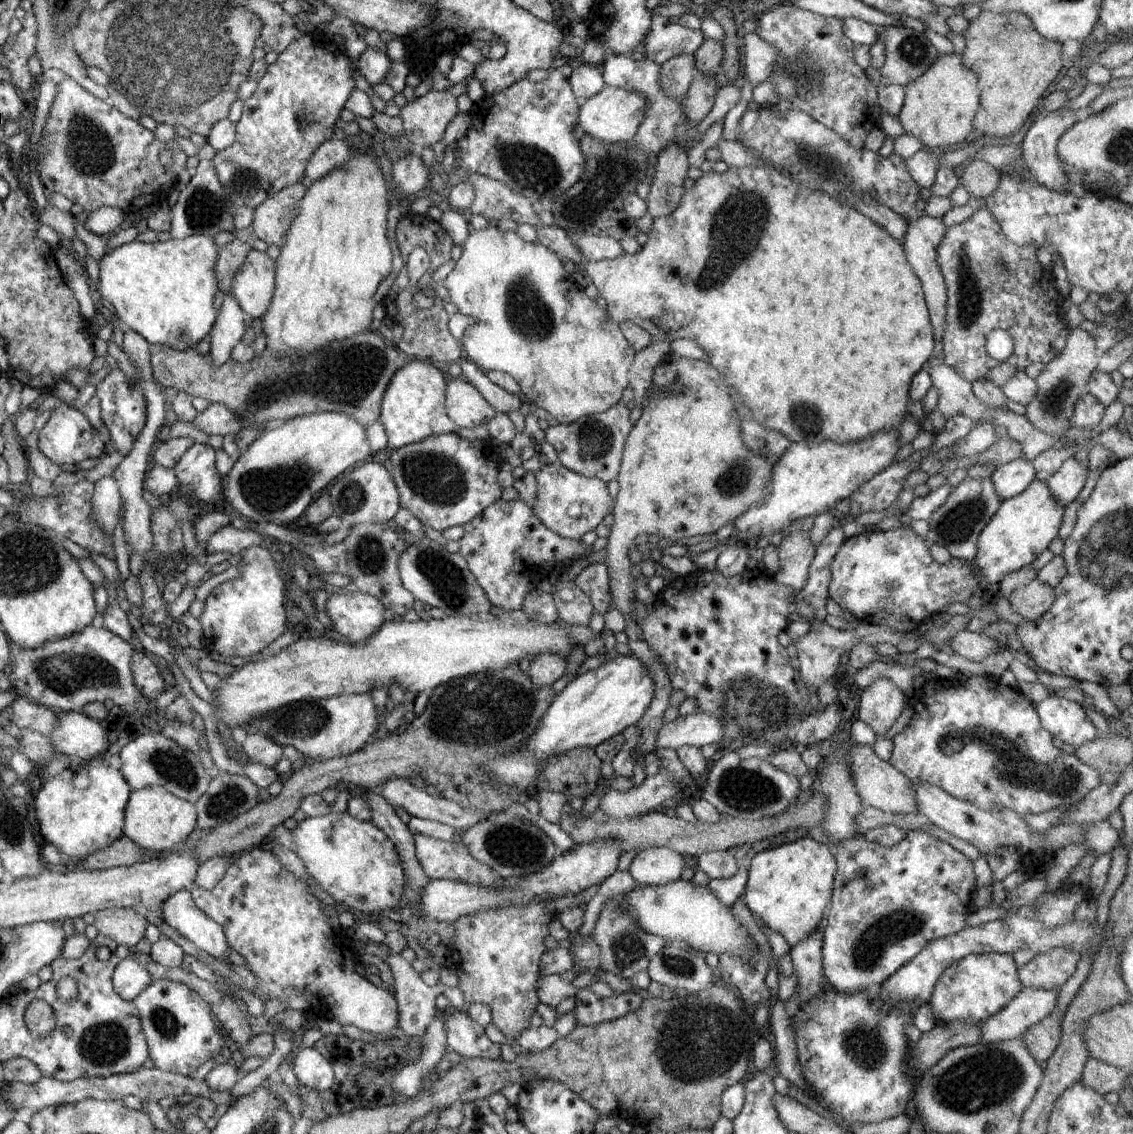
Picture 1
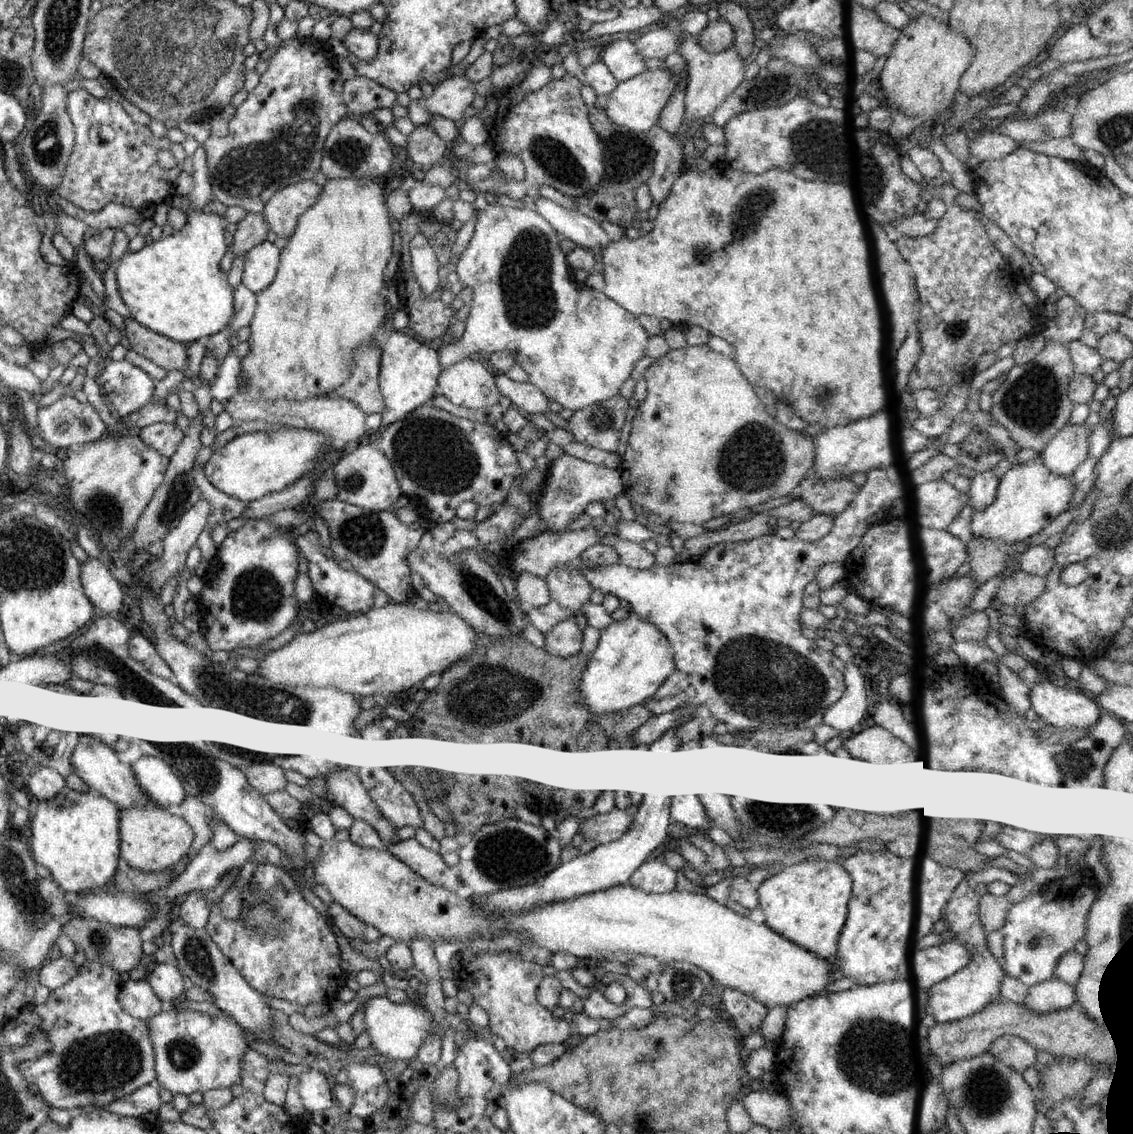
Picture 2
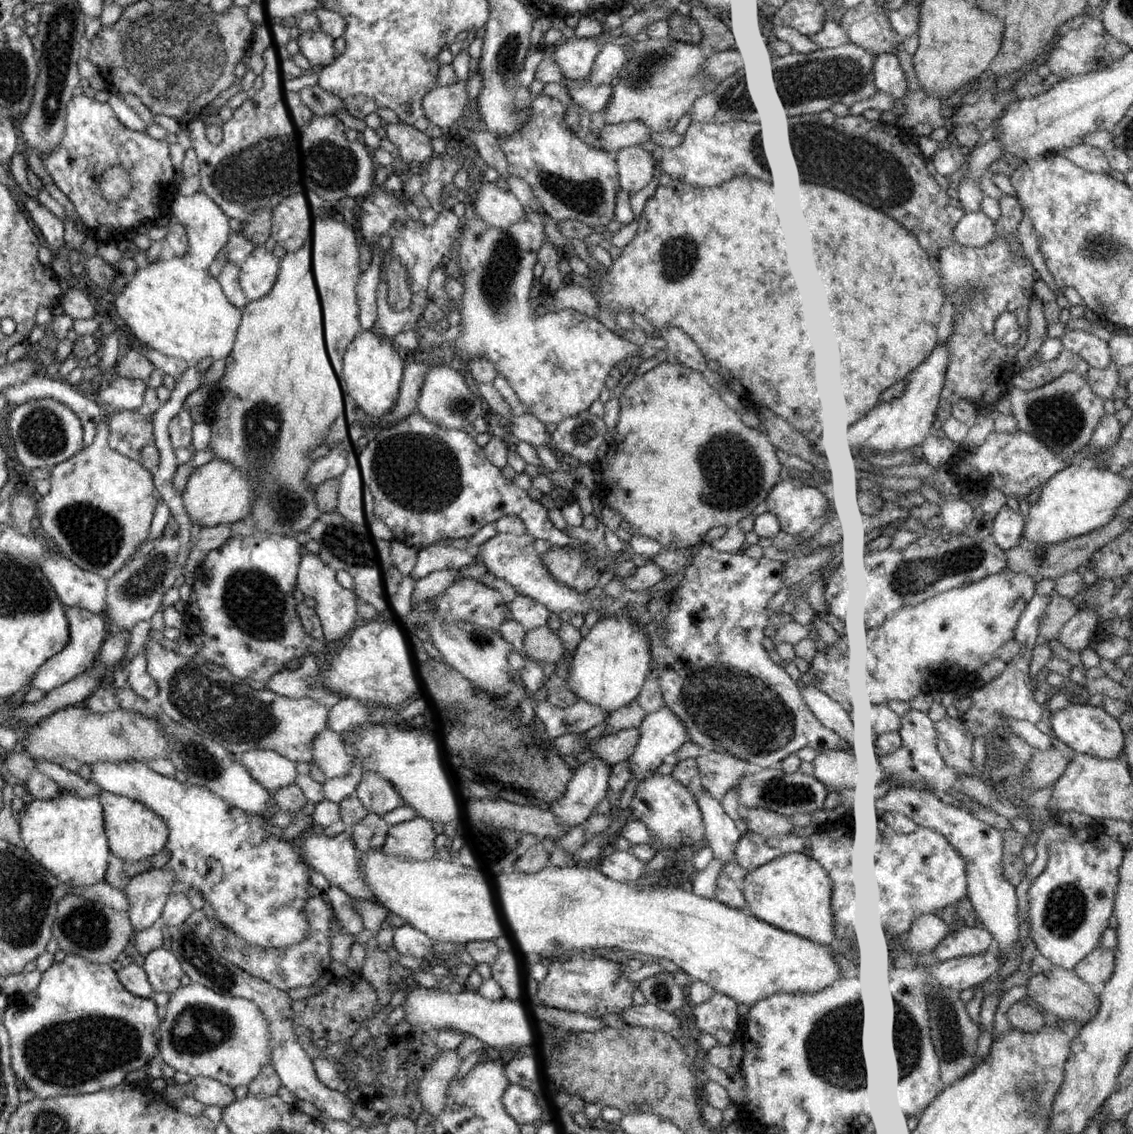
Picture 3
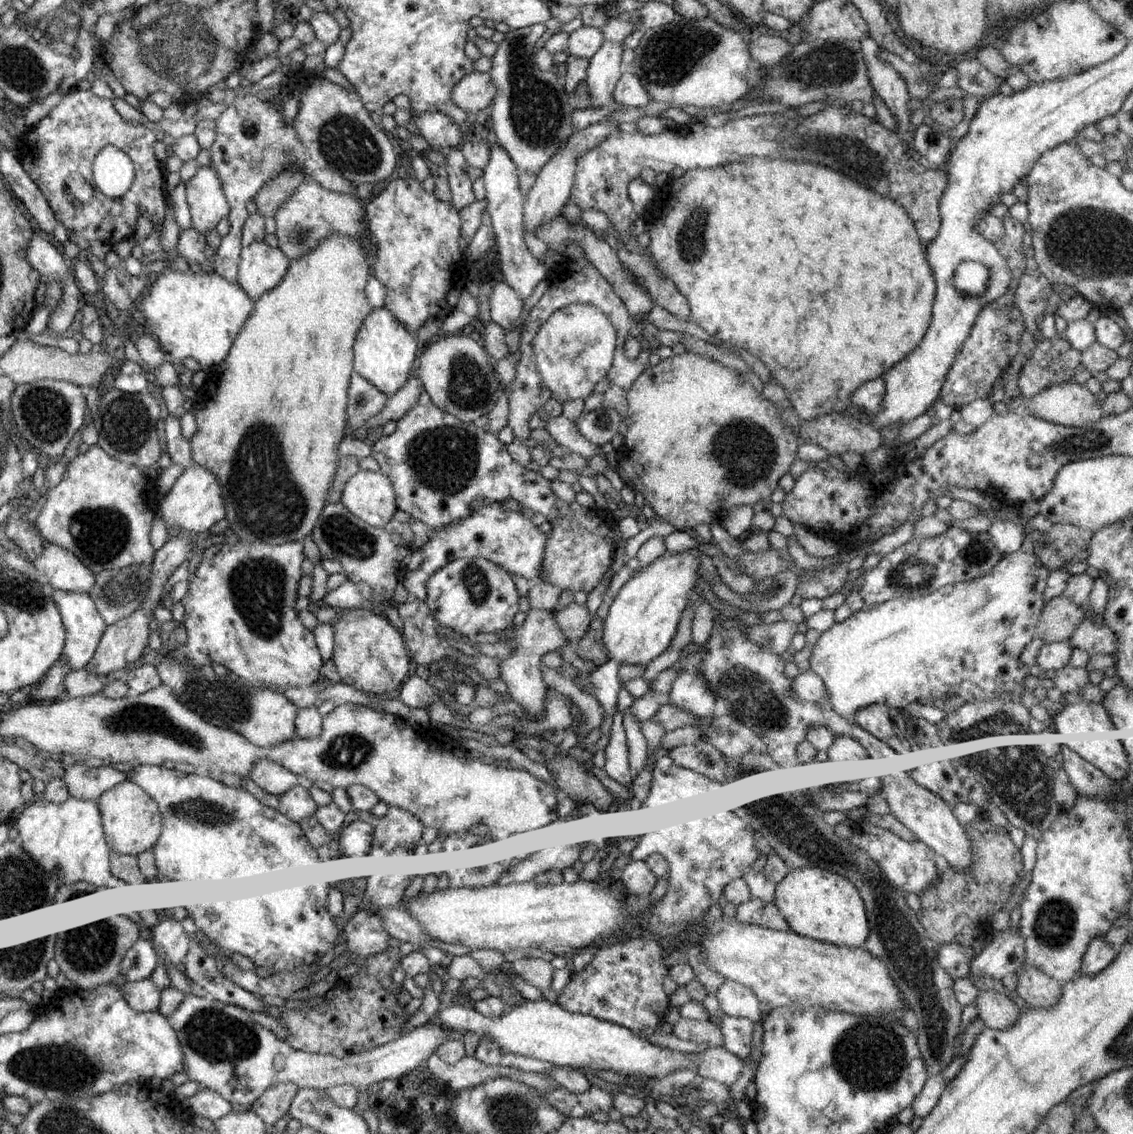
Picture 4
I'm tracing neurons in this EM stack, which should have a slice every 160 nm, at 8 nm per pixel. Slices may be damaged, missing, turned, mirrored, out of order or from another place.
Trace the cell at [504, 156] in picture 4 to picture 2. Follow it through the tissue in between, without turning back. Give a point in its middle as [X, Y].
[586, 232]

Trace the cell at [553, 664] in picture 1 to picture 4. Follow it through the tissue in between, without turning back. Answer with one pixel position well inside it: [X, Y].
[574, 621]

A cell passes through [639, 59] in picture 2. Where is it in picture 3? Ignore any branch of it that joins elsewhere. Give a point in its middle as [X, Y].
[576, 58]

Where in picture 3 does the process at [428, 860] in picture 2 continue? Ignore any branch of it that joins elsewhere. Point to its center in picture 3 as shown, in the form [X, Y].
[414, 839]

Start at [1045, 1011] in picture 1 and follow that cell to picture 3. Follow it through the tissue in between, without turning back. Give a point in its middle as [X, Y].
[1095, 969]

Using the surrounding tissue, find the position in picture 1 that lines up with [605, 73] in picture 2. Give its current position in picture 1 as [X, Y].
[597, 79]

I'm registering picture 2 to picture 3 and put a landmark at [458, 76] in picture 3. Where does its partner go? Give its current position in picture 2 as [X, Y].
[485, 63]

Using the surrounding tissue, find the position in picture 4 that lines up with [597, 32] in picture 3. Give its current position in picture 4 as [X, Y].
[612, 20]

